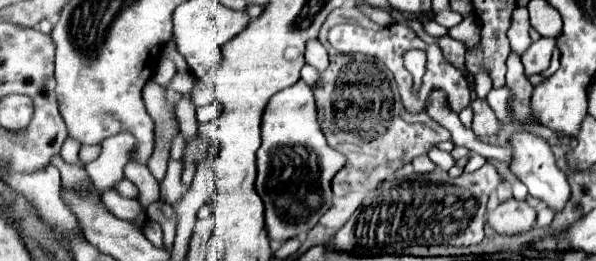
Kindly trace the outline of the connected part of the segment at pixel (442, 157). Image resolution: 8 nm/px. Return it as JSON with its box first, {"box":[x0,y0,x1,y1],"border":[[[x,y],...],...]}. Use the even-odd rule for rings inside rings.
{"box":[428,148,456,170],"border":[[[432,148],[432,150],[428,152],[428,156],[430,156],[430,160],[432,160],[438,168],[442,168],[442,170],[450,170],[450,168],[456,164],[456,160],[450,156],[450,152],[444,152],[444,150],[438,150],[438,148]]]}

